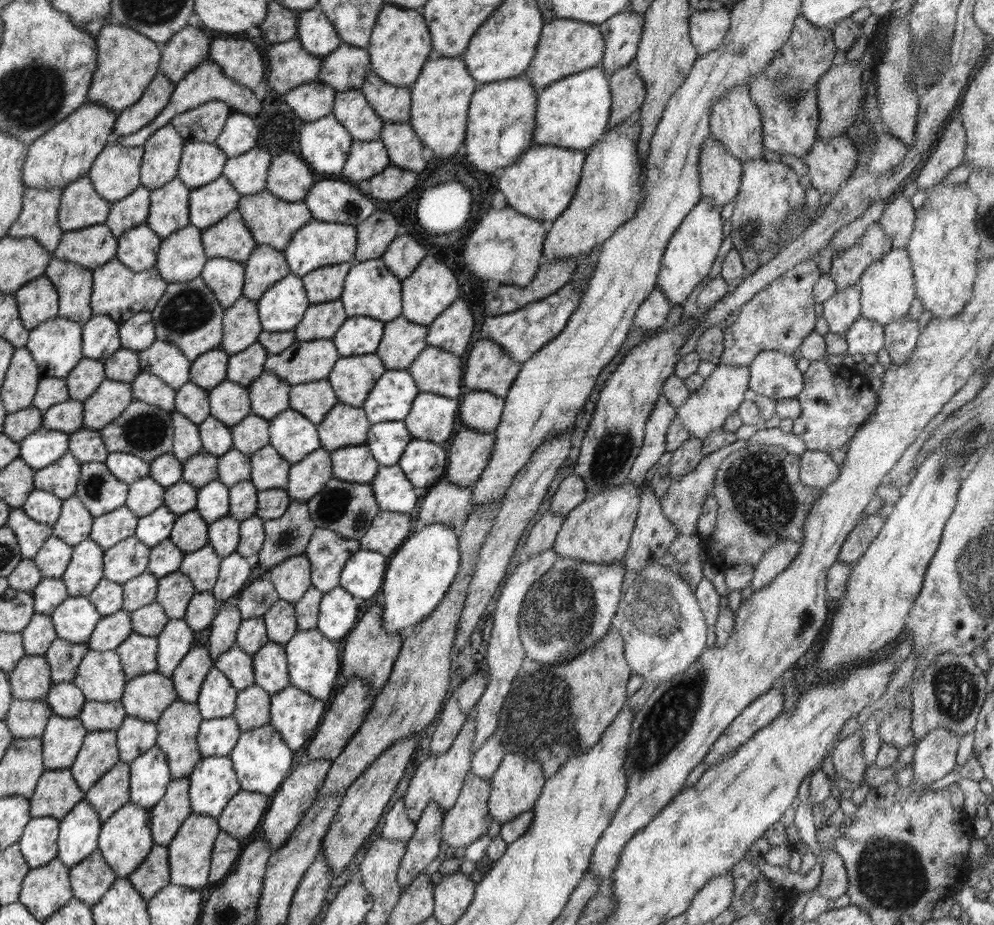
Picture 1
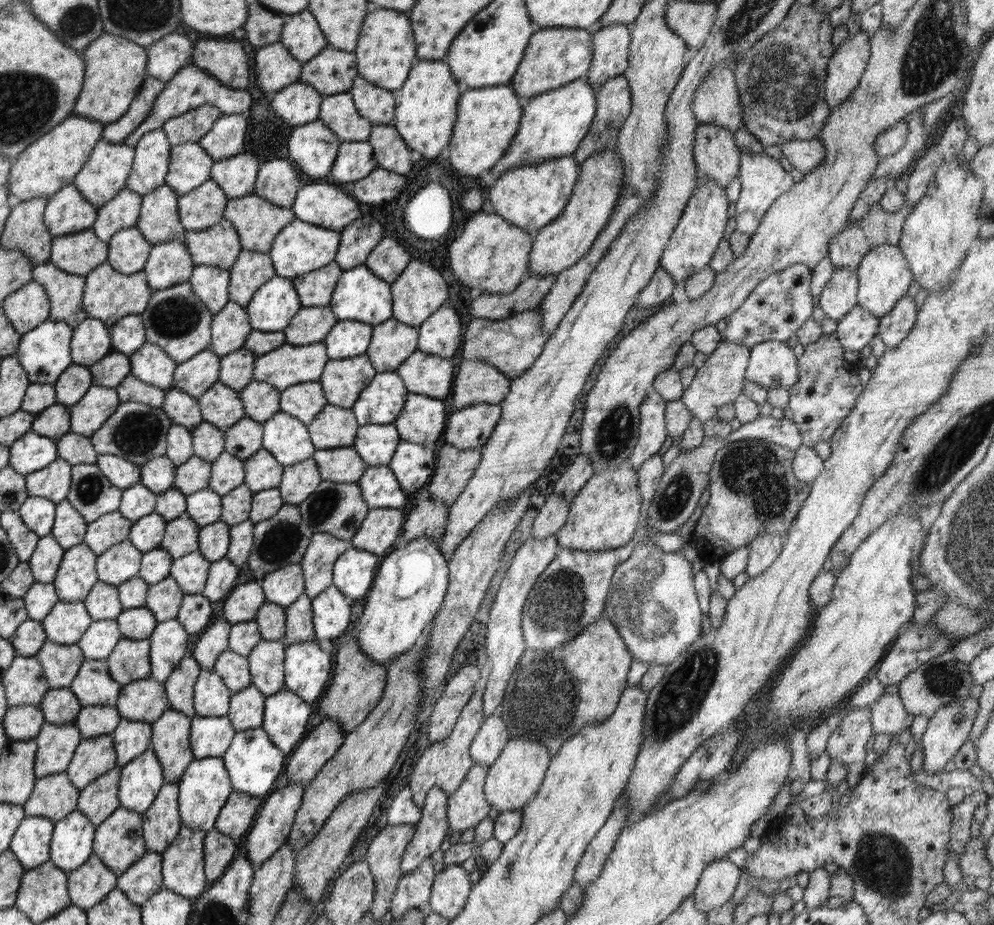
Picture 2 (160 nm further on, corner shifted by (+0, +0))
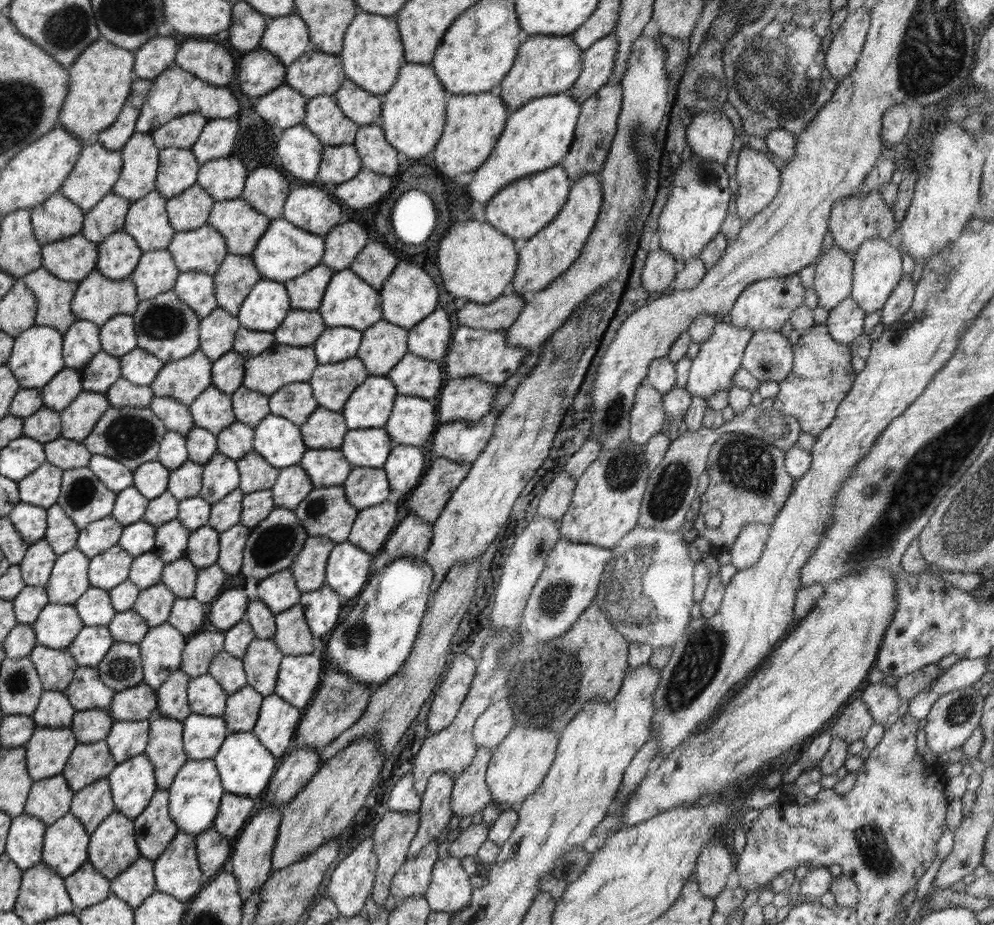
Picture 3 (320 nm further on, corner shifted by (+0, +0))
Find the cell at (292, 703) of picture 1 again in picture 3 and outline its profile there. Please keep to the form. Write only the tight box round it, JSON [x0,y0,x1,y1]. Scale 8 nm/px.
[253,693,303,756]

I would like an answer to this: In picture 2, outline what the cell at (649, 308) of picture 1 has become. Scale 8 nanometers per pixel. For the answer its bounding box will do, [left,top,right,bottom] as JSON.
[637,266,675,308]

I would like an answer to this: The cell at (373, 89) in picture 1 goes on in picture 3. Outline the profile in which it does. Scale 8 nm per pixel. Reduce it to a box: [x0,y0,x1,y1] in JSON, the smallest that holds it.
[333,77,382,125]

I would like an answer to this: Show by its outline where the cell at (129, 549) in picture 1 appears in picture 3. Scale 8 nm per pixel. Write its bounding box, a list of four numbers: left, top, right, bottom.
[88,544,134,590]

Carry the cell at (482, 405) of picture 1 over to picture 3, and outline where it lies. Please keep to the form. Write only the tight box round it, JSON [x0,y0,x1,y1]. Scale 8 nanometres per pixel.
[433,409,496,464]

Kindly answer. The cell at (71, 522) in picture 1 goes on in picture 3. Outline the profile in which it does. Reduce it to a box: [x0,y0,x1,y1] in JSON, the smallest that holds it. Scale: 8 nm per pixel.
[44,503,79,557]

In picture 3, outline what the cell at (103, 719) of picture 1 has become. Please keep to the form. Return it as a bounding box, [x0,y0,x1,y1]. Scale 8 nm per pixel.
[70,709,113,744]

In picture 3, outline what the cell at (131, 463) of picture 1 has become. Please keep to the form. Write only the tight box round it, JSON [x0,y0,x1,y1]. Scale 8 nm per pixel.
[87,454,133,493]

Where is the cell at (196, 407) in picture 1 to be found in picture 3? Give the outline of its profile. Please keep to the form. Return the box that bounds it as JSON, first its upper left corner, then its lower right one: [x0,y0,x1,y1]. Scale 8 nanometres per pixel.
[149,397,195,435]

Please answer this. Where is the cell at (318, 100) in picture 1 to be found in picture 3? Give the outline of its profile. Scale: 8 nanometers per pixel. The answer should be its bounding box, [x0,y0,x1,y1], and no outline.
[254,83,310,129]

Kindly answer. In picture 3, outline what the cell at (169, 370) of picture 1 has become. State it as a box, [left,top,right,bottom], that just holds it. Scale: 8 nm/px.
[119,347,165,386]

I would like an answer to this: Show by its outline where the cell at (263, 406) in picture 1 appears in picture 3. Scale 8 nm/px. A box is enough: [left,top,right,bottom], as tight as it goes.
[231,385,270,428]

